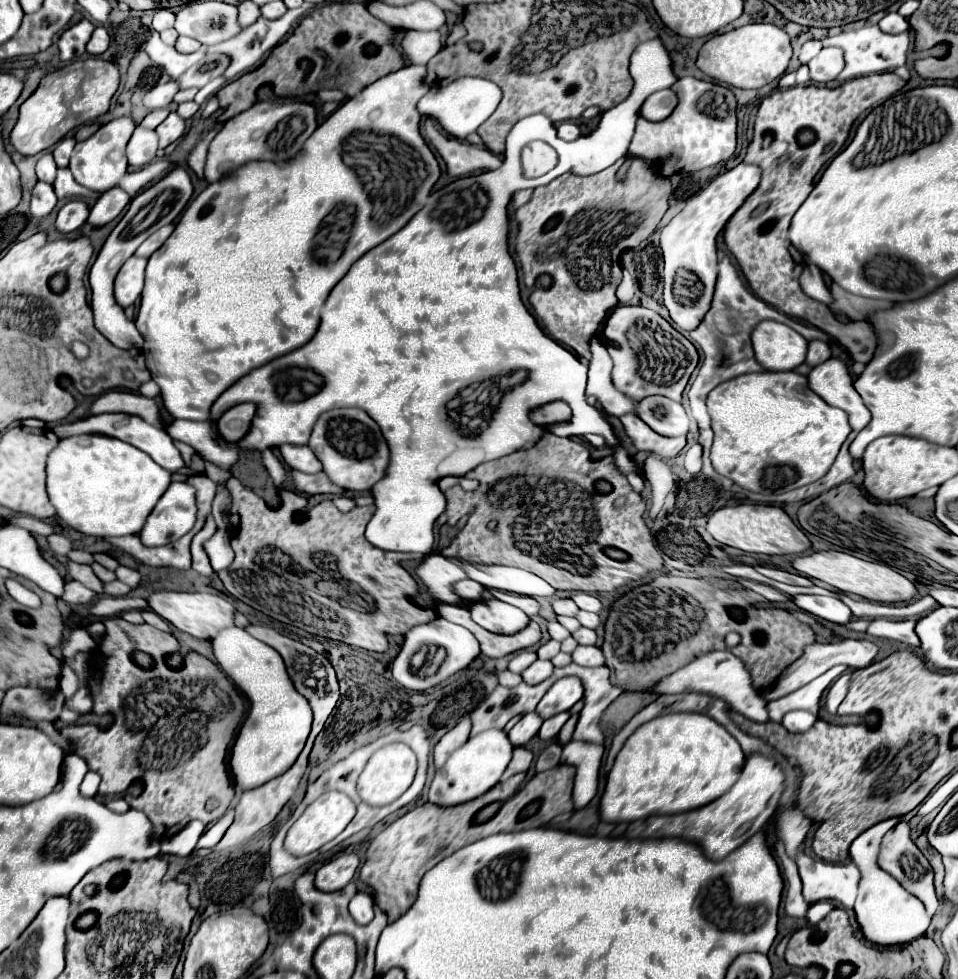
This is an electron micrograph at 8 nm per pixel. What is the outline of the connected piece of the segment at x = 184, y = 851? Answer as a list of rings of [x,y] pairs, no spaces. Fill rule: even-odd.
[[[192,821],[188,823],[188,827],[184,827],[182,831],[178,831],[174,837],[162,839],[162,855],[174,855],[174,857],[188,857],[194,849],[196,843],[204,831],[204,823],[200,821]]]

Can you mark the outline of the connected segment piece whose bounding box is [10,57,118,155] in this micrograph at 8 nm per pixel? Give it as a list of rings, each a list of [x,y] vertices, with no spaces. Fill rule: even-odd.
[[[90,57],[74,61],[46,75],[38,89],[20,105],[18,121],[10,133],[10,143],[22,155],[38,155],[66,137],[74,127],[96,121],[110,107],[110,99],[118,89],[118,67],[112,61]]]

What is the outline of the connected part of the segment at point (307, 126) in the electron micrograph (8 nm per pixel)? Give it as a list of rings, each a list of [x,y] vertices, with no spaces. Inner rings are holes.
[[[292,99],[260,101],[224,123],[222,131],[210,143],[204,177],[208,183],[214,183],[250,161],[288,161],[302,149],[316,127],[316,109],[310,103]]]

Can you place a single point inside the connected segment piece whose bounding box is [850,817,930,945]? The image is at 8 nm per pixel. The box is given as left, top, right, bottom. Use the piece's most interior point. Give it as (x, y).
(889, 915)

